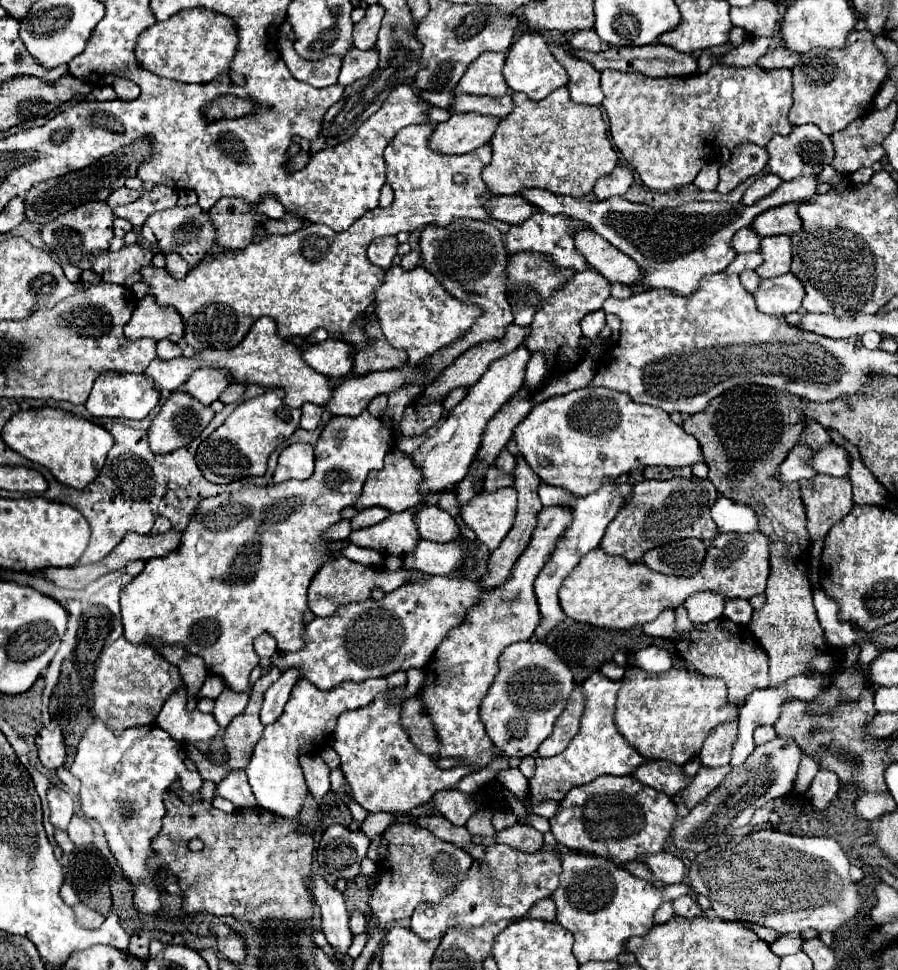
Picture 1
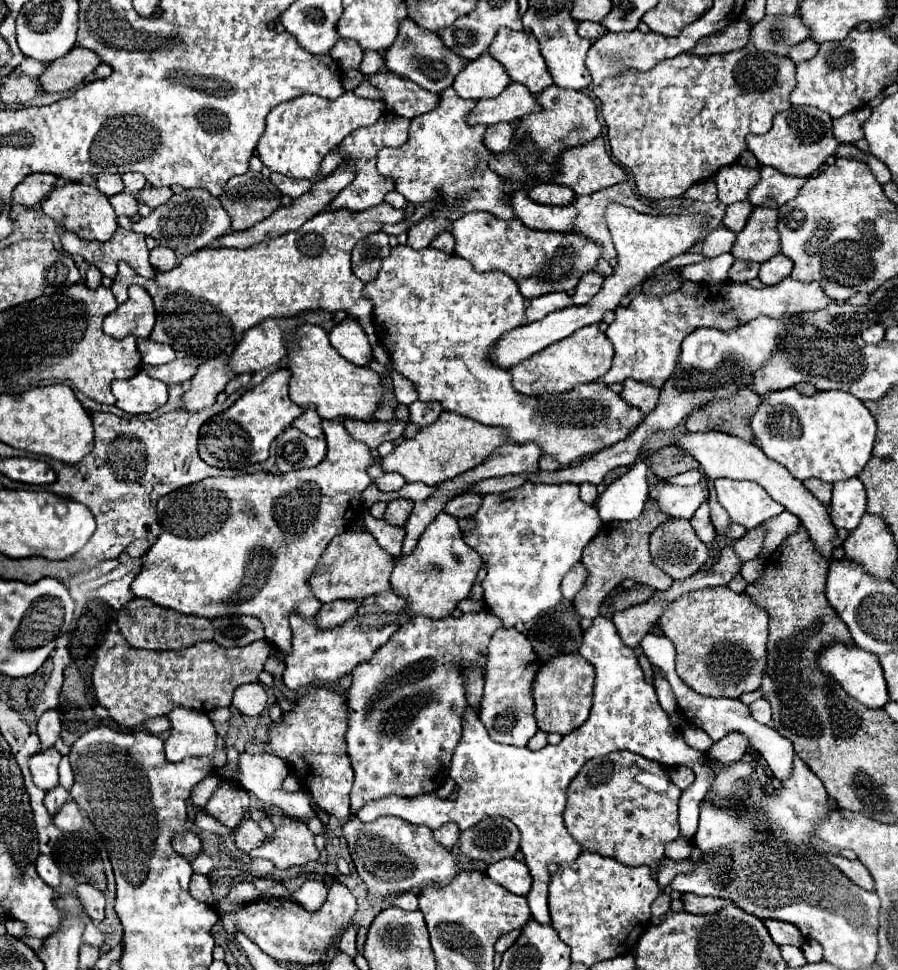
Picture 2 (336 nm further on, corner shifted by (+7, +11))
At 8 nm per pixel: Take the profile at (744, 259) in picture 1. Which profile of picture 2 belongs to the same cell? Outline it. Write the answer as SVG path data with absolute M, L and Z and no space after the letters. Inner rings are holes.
M722 253L718 257L712 259L704 259L696 265L688 265L680 271L680 275L688 281L704 281L704 283L712 283L712 281L728 281L728 269L732 267L734 257L732 253Z

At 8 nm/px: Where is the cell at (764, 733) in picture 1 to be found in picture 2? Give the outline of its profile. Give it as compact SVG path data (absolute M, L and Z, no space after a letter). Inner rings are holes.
M756 699L756 701L750 705L750 711L752 711L752 717L754 717L758 723L764 723L764 725L770 723L770 705L768 705L766 699Z

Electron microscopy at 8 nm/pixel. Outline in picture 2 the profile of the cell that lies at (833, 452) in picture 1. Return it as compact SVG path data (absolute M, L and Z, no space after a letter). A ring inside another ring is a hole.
M794 387L764 395L750 427L760 449L782 463L796 479L818 477L828 483L856 477L872 455L876 435L876 421L870 411L850 393L822 391L804 397Z

